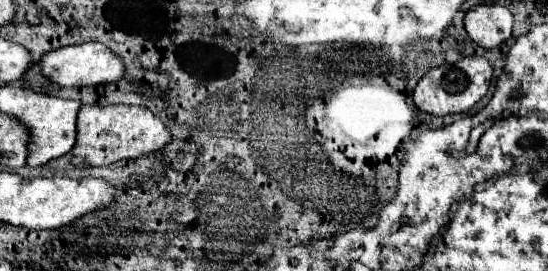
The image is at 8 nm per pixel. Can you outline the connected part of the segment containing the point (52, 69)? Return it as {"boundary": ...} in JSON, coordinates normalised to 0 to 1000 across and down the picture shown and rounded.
{"boundary":[[[148,159],[148,166],[126,166],[126,173],[108,173],[100,188],[89,188],[75,225],[75,255],[82,284],[122,321],[210,306],[228,269],[228,240],[221,210],[206,203],[206,188],[199,188],[199,173],[184,159]]]}

